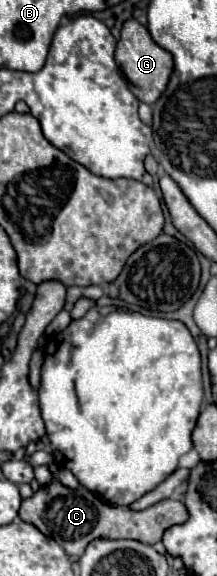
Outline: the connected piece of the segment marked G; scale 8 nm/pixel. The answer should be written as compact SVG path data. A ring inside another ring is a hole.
M134 18L126 20L124 26L122 26L122 34L120 34L120 40L118 40L118 46L116 46L116 62L118 62L120 70L124 72L134 96L140 102L146 102L146 104L154 104L162 96L162 92L166 90L168 78L170 78L170 74L174 70L172 54L166 52L164 48L160 48L152 40L148 28L142 26Z

